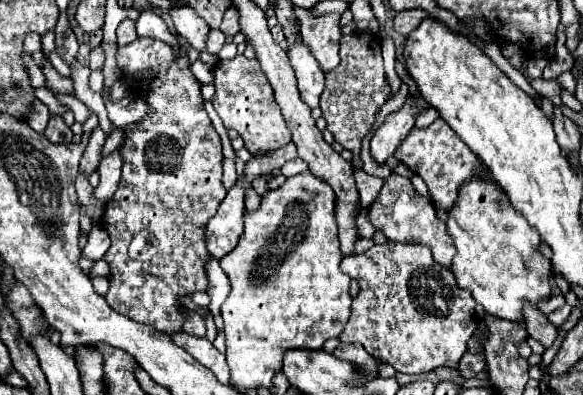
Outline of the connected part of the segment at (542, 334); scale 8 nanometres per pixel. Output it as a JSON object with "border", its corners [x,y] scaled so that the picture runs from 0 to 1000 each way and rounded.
{"border":[[[914,767],[897,772],[897,808],[904,818],[904,843],[914,858],[921,858],[935,884],[949,873],[949,863],[955,858],[955,833],[938,813],[938,803]]]}

